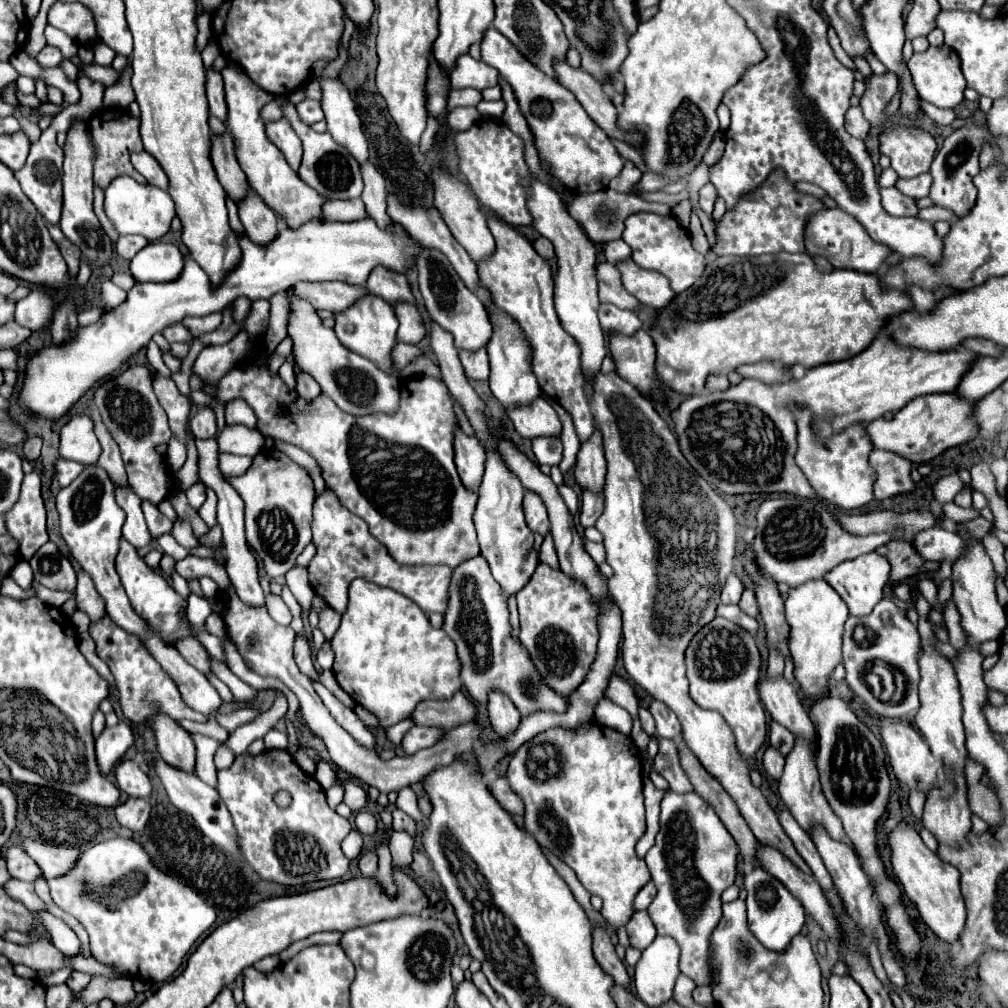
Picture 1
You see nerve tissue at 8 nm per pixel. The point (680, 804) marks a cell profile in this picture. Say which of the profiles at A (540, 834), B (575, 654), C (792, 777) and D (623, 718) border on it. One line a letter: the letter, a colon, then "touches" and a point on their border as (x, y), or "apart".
A: touches (648, 869)
B: apart
C: apart
D: apart

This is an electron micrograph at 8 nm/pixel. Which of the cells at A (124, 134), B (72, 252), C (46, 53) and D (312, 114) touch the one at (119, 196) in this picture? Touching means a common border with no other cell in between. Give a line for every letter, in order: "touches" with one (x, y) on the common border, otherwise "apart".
A: touches (124, 175)
B: apart
C: apart
D: apart

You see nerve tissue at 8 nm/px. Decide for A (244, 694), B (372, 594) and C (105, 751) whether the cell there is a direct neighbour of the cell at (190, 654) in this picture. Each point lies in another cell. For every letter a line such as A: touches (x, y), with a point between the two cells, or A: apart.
A: touches (209, 663)
B: apart
C: apart

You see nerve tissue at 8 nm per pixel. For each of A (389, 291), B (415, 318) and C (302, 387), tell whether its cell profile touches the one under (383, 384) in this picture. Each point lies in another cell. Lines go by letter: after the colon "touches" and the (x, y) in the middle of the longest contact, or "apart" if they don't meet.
A: apart
B: apart
C: touches (314, 379)

